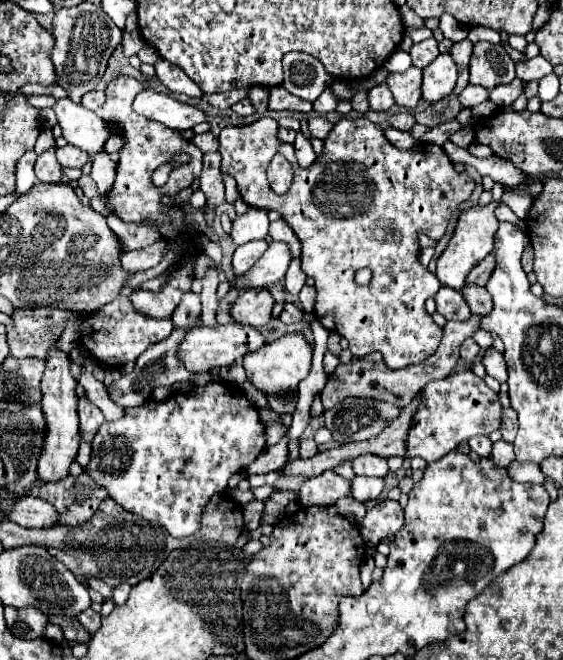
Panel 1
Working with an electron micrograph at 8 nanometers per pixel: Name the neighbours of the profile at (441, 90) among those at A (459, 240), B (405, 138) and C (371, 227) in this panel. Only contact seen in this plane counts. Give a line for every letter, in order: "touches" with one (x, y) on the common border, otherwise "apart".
A: apart
B: apart
C: apart

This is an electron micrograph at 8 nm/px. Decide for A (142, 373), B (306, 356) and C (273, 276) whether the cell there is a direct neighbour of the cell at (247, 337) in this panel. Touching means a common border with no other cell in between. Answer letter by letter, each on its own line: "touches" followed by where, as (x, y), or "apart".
A: touches (177, 358)
B: touches (252, 351)
C: apart

